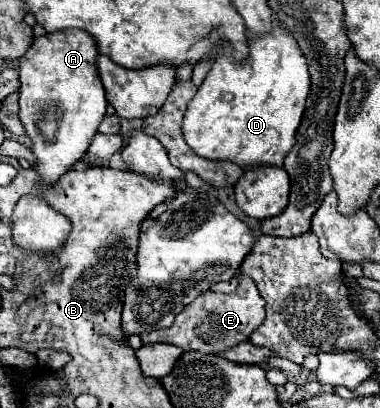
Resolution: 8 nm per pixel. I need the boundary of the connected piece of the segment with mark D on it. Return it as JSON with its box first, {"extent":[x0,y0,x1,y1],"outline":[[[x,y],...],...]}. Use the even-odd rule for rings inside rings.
{"extent":[182,25,310,169],"outline":[[[274,25],[270,35],[250,37],[250,55],[242,65],[232,61],[232,53],[224,53],[212,69],[208,71],[204,83],[198,87],[196,95],[190,99],[188,109],[182,121],[182,135],[188,147],[204,159],[212,161],[232,161],[242,169],[250,169],[256,165],[274,165],[282,167],[288,149],[296,143],[296,129],[300,125],[304,103],[310,93],[310,73],[308,63],[298,49],[298,43],[292,35],[282,27]],[[222,93],[230,93],[230,99],[224,99]]]}

